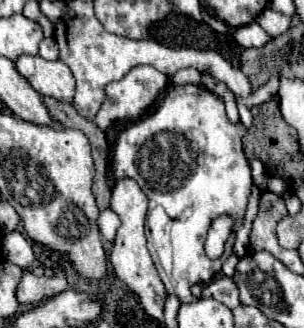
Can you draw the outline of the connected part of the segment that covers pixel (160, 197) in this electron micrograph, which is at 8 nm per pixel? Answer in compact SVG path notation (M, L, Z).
M182 84L170 88L170 92L164 96L162 104L156 108L154 114L142 118L140 122L134 122L128 126L116 140L114 146L114 174L116 178L130 176L134 178L142 190L148 194L150 208L162 206L166 214L172 220L170 230L170 246L172 246L172 272L168 274L162 268L162 262L158 260L156 266L160 270L160 276L164 280L166 292L176 294L180 302L192 302L194 296L190 292L190 284L208 284L220 274L222 262L232 254L232 238L226 242L226 252L218 260L210 260L204 254L204 240L210 222L220 214L232 214L236 218L234 232L244 222L244 212L248 206L248 198L252 192L252 170L248 164L248 158L242 148L242 138L246 134L246 126L242 122L232 124L226 116L224 102L210 90L194 84Z

